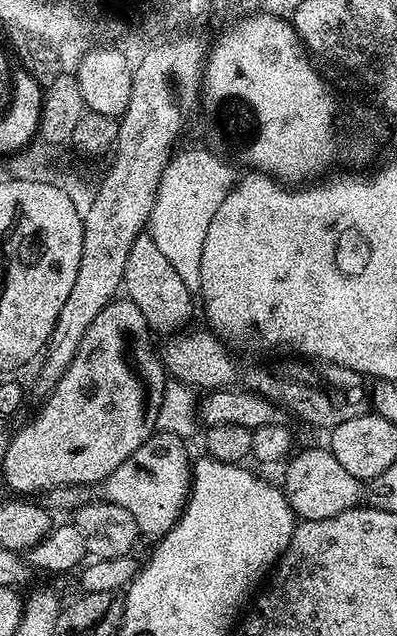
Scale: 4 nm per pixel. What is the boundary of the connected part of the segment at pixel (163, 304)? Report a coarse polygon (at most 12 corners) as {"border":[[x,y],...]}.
{"border":[[149,233],[132,241],[125,298],[151,332],[178,333],[196,299]]}

